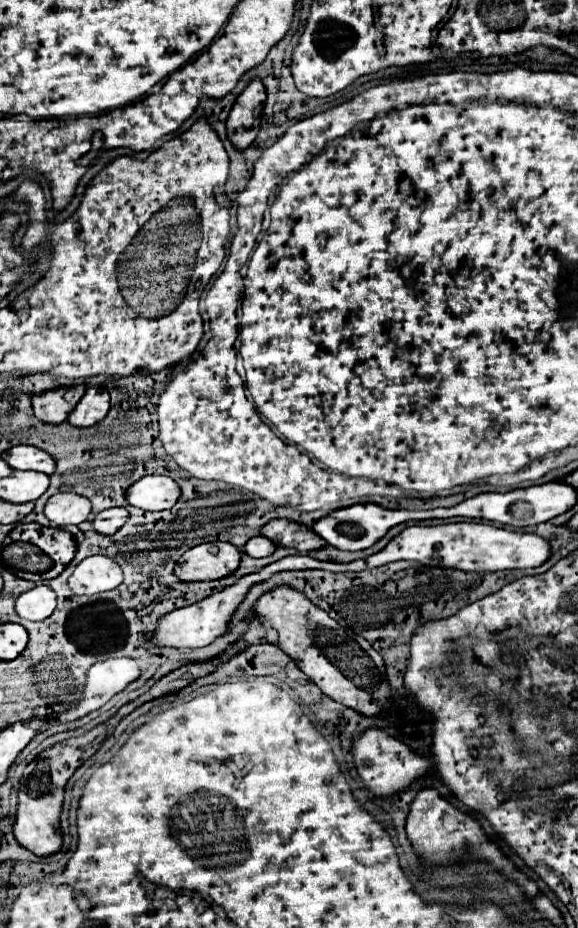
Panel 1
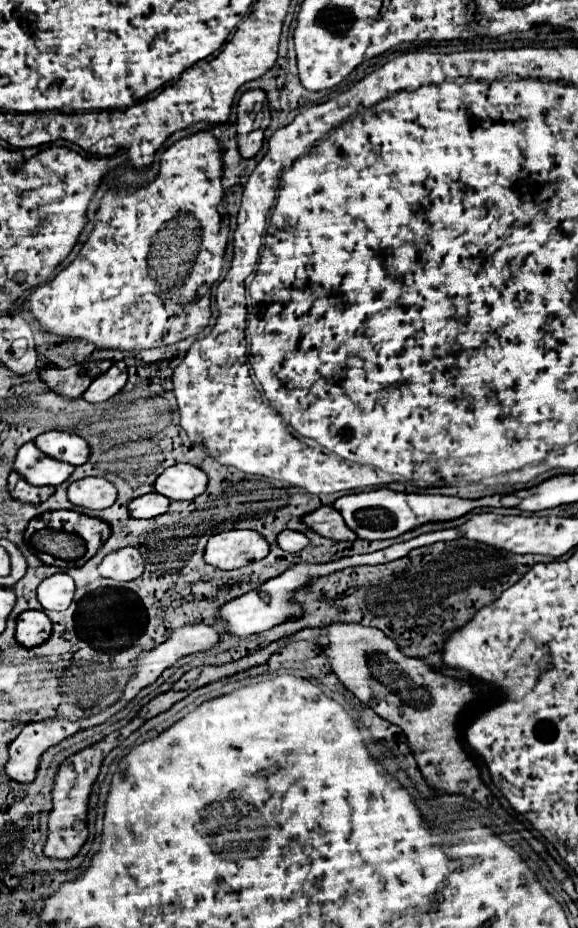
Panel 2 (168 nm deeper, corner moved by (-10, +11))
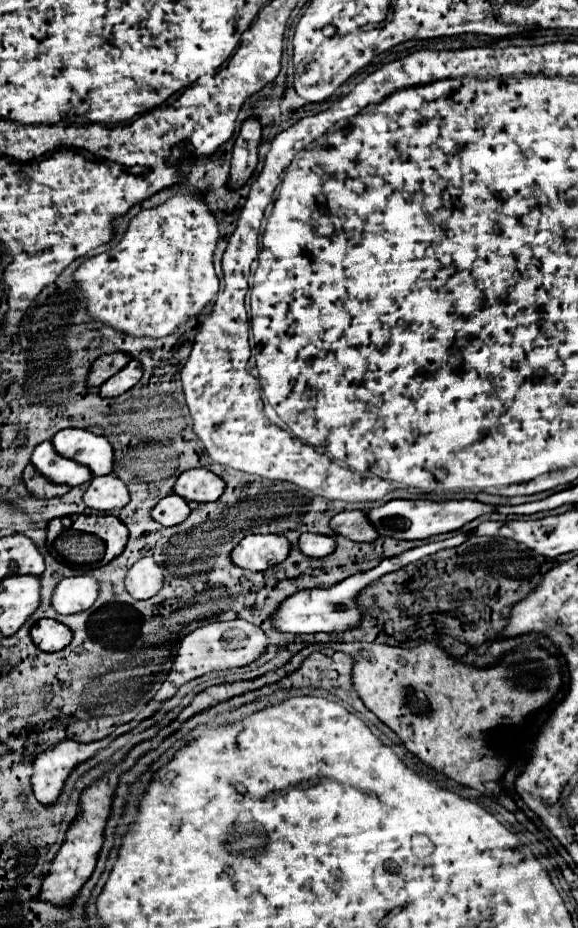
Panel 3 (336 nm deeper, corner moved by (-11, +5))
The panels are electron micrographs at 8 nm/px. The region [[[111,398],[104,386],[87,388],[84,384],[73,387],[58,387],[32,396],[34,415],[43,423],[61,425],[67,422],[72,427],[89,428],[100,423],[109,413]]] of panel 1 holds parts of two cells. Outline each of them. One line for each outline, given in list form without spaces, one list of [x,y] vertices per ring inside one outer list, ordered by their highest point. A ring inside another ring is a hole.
[[[78,384],[76,387],[58,387],[32,396],[34,415],[41,422],[53,426],[67,422],[86,388],[84,384]]]
[[[104,386],[86,388],[83,397],[70,412],[67,423],[78,428],[93,427],[109,413],[110,404],[111,398]]]

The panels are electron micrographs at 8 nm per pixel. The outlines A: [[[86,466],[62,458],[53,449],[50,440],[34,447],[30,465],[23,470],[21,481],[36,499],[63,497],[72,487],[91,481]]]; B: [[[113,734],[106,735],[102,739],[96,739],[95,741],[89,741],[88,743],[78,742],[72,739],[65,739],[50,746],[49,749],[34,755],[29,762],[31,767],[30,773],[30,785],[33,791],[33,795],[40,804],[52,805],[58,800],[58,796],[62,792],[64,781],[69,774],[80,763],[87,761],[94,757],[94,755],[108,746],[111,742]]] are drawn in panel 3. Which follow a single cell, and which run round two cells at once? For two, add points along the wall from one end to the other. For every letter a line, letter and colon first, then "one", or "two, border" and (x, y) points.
A: two, border (30, 465), (47, 480), (71, 487)
B: one

